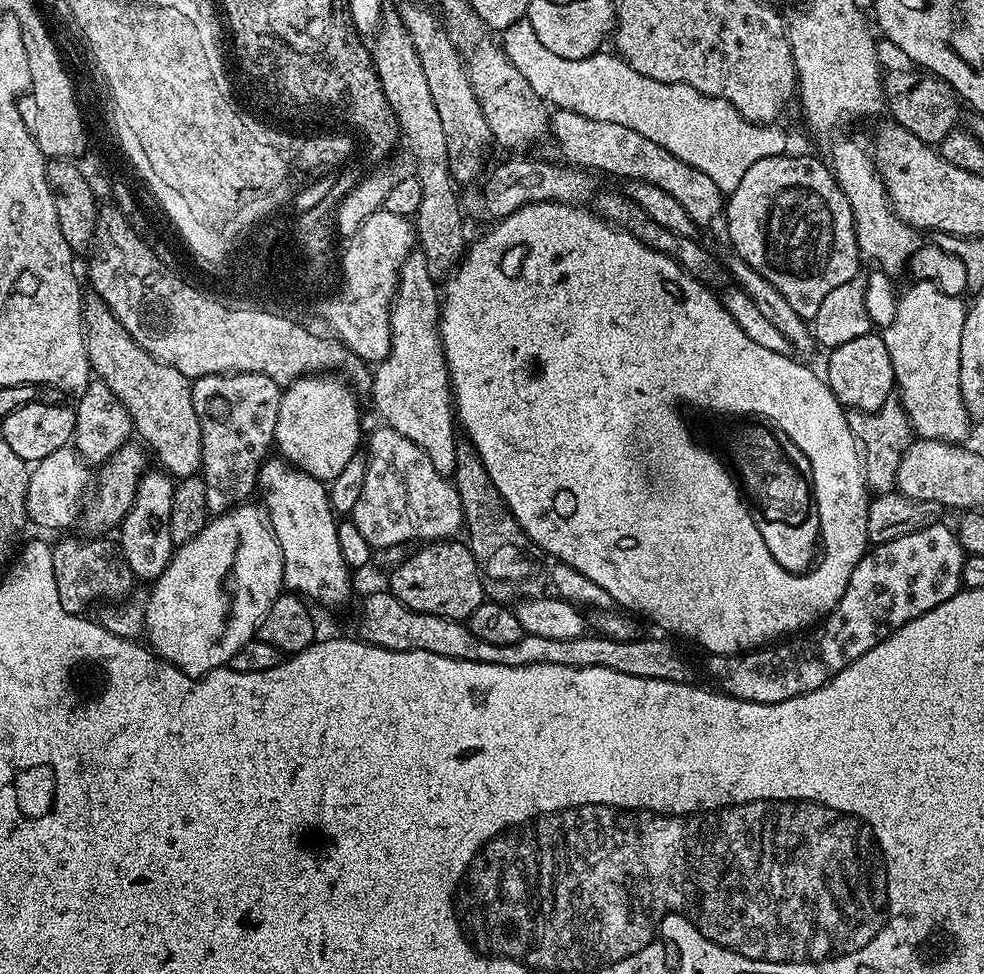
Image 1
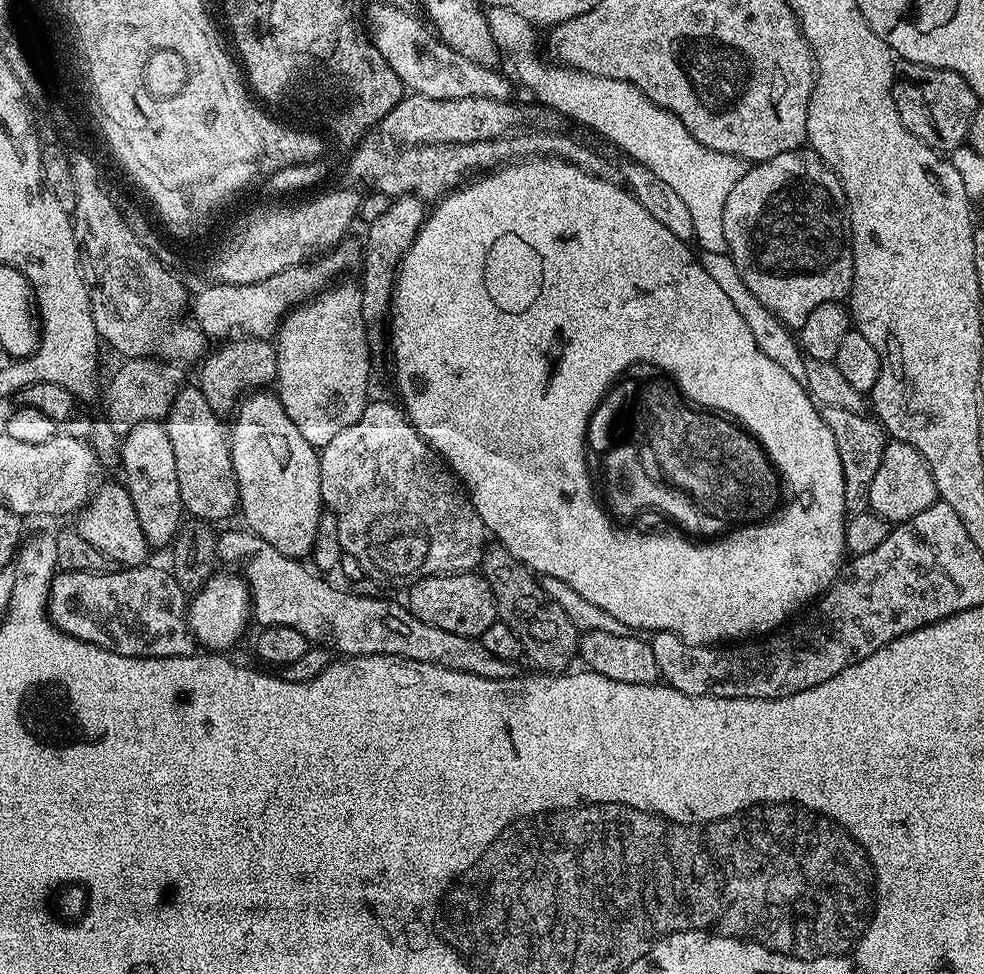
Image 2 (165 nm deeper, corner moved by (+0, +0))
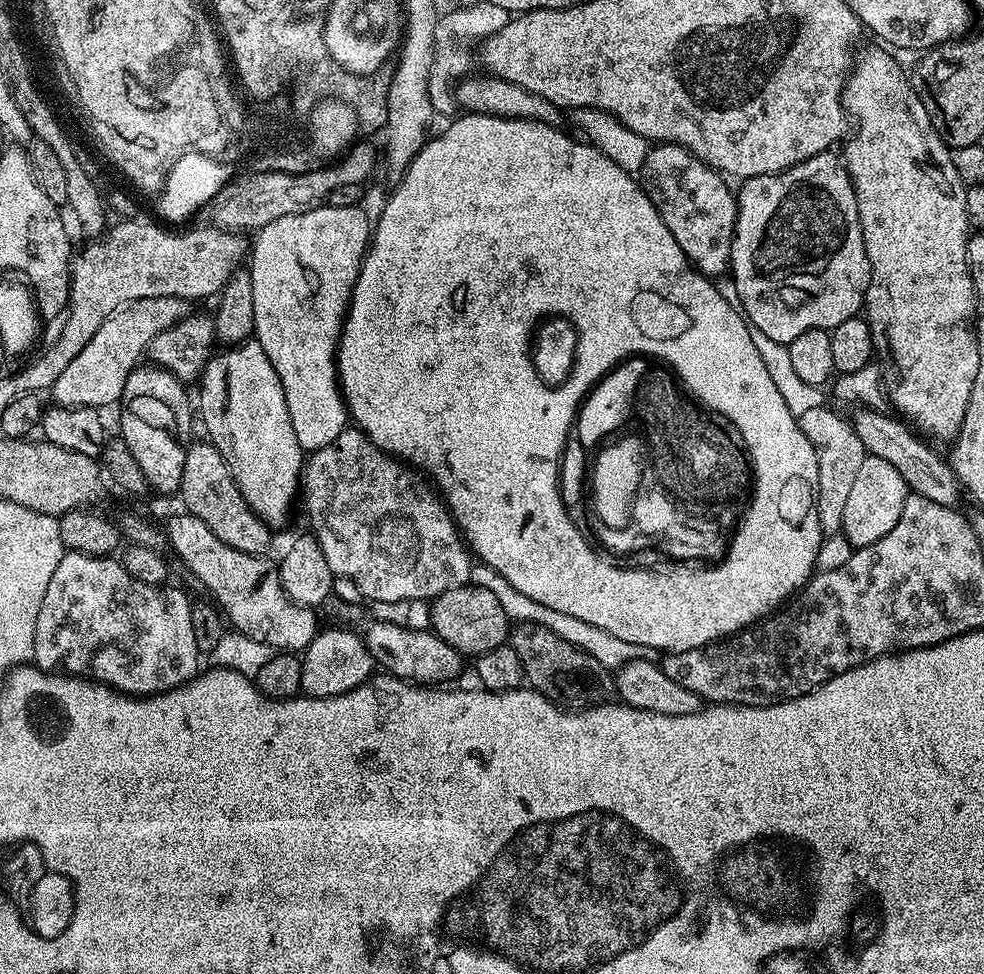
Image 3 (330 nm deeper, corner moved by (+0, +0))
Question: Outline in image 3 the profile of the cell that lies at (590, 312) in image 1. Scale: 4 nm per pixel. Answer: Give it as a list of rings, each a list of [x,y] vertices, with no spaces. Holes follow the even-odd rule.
[[[470,112],[470,113],[467,113],[467,114],[460,114],[460,117],[458,117],[458,118],[457,118],[457,120],[456,120],[456,121],[454,121],[454,122],[453,122],[453,124],[452,124],[452,125],[450,125],[450,126],[449,126],[449,128],[448,128],[448,129],[446,129],[446,130],[445,130],[445,132],[440,132],[440,133],[438,133],[438,134],[437,134],[437,136],[436,136],[436,133],[435,133],[435,135],[433,135],[433,136],[432,136],[432,137],[431,137],[431,138],[429,138],[429,139],[427,139],[427,140],[425,140],[425,142],[424,142],[424,145],[423,145],[423,146],[422,146],[422,150],[418,150],[418,154],[417,154],[417,155],[416,155],[416,157],[415,157],[415,158],[414,158],[414,159],[413,159],[413,160],[412,160],[412,161],[411,161],[411,162],[410,162],[410,166],[409,166],[409,167],[408,167],[408,168],[407,168],[407,169],[406,169],[406,171],[404,171],[404,177],[403,177],[403,178],[402,178],[402,179],[401,179],[401,180],[400,180],[400,181],[398,181],[398,183],[397,183],[397,184],[396,184],[396,185],[395,185],[395,187],[393,187],[393,188],[396,188],[396,189],[394,189],[394,190],[393,190],[393,192],[392,192],[392,197],[390,197],[390,198],[389,198],[389,200],[388,200],[388,201],[386,201],[386,202],[385,202],[385,204],[384,204],[384,209],[382,209],[382,210],[381,210],[381,212],[380,212],[380,217],[378,217],[378,218],[377,218],[377,220],[376,220],[376,217],[375,217],[375,220],[374,220],[374,227],[373,227],[373,230],[372,230],[372,239],[371,239],[371,241],[370,241],[370,243],[369,243],[369,246],[368,246],[368,251],[367,251],[367,252],[365,252],[365,254],[364,254],[364,260],[363,260],[363,262],[362,262],[362,263],[361,263],[361,264],[360,264],[360,273],[359,273],[359,274],[358,274],[358,278],[357,278],[357,279],[356,279],[356,284],[355,284],[355,286],[353,286],[353,287],[352,287],[352,300],[351,300],[351,301],[350,301],[350,303],[349,303],[349,304],[348,304],[348,315],[347,315],[347,316],[345,316],[345,318],[344,318],[344,329],[342,329],[342,330],[341,330],[341,332],[340,332],[340,343],[339,343],[339,344],[337,344],[337,346],[336,346],[336,374],[337,374],[337,377],[338,377],[338,379],[339,379],[339,381],[340,381],[340,391],[341,391],[341,392],[343,392],[343,394],[344,394],[344,403],[345,403],[345,404],[347,404],[347,405],[348,405],[348,415],[349,415],[349,417],[350,417],[350,420],[351,420],[351,423],[352,423],[352,424],[353,424],[353,425],[355,425],[355,427],[357,427],[357,428],[359,428],[359,429],[360,429],[360,431],[361,431],[361,432],[364,432],[364,433],[365,433],[365,434],[367,434],[367,435],[368,435],[368,438],[369,438],[369,440],[371,440],[371,442],[372,442],[372,445],[374,445],[374,446],[375,446],[375,448],[381,448],[381,450],[383,450],[383,452],[387,452],[387,453],[388,453],[388,455],[389,455],[389,456],[394,456],[394,457],[397,457],[397,458],[399,458],[399,459],[400,459],[400,460],[401,460],[401,461],[403,461],[403,463],[405,463],[405,464],[407,464],[407,465],[409,465],[409,466],[411,466],[411,467],[413,467],[413,468],[415,468],[415,469],[417,469],[417,470],[419,470],[419,471],[420,471],[420,472],[421,472],[421,473],[423,473],[423,475],[424,475],[424,476],[425,476],[425,477],[427,477],[427,479],[428,479],[428,480],[429,480],[429,481],[431,481],[431,483],[432,483],[432,484],[433,484],[433,485],[435,485],[435,487],[436,487],[436,488],[437,488],[437,489],[438,489],[438,492],[439,492],[439,495],[440,495],[440,496],[441,496],[441,497],[442,497],[442,499],[443,499],[443,501],[444,501],[444,503],[445,503],[445,504],[447,504],[447,505],[448,505],[448,511],[449,511],[449,512],[451,512],[451,513],[452,513],[452,518],[453,518],[453,520],[455,520],[455,522],[456,522],[456,527],[457,527],[457,528],[459,528],[459,530],[460,530],[460,535],[461,535],[461,537],[462,537],[462,539],[463,539],[463,541],[464,541],[464,543],[465,543],[465,544],[467,544],[467,545],[468,545],[468,547],[469,547],[469,549],[471,549],[471,551],[472,551],[472,552],[473,552],[473,553],[474,553],[474,556],[475,556],[475,559],[476,559],[476,560],[477,560],[477,561],[479,561],[479,563],[482,563],[482,564],[489,564],[489,566],[491,566],[491,568],[493,568],[493,570],[495,570],[495,571],[496,571],[496,574],[497,574],[497,576],[501,576],[501,577],[502,577],[502,578],[506,578],[506,582],[510,582],[510,586],[514,586],[514,590],[518,590],[518,591],[519,591],[519,592],[521,592],[521,593],[522,593],[522,594],[526,594],[526,598],[534,598],[534,602],[542,602],[542,606],[550,606],[550,610],[562,610],[562,614],[571,614],[571,616],[573,616],[573,618],[582,618],[582,622],[590,622],[590,626],[602,626],[602,630],[610,630],[610,634],[614,634],[614,638],[622,638],[622,642],[634,642],[634,643],[635,643],[635,644],[636,644],[636,645],[637,645],[637,646],[639,646],[639,648],[641,648],[641,649],[642,649],[642,650],[648,650],[648,648],[661,648],[661,650],[662,650],[662,651],[661,651],[661,653],[664,653],[664,654],[667,654],[667,653],[670,653],[670,652],[681,652],[681,651],[682,651],[682,650],[690,650],[690,649],[691,649],[691,648],[702,648],[702,647],[704,647],[704,645],[706,645],[706,644],[710,644],[710,643],[712,643],[712,641],[713,641],[713,640],[718,640],[718,639],[721,639],[721,638],[727,638],[727,637],[729,637],[729,636],[731,636],[731,635],[733,635],[733,634],[735,634],[735,633],[737,633],[737,632],[739,632],[739,631],[741,631],[741,630],[743,630],[743,629],[745,629],[745,628],[747,628],[747,627],[749,627],[749,626],[751,626],[751,625],[753,625],[753,624],[755,624],[755,623],[757,623],[757,622],[759,622],[759,621],[761,621],[761,620],[763,620],[763,619],[765,619],[765,617],[767,617],[767,616],[768,616],[768,615],[769,615],[769,614],[771,614],[771,613],[773,613],[773,612],[775,612],[775,611],[777,611],[777,609],[779,609],[779,608],[780,608],[780,607],[781,607],[781,605],[783,605],[783,604],[784,604],[784,603],[785,603],[785,601],[787,601],[787,600],[788,600],[788,599],[789,599],[789,597],[791,597],[791,596],[792,596],[792,595],[793,595],[793,594],[796,594],[796,593],[799,593],[799,591],[800,591],[800,589],[801,589],[801,588],[803,588],[803,587],[804,587],[804,585],[805,585],[805,584],[807,584],[807,583],[808,583],[808,581],[809,581],[809,580],[811,580],[811,579],[812,579],[812,577],[813,577],[813,575],[814,575],[814,569],[815,569],[815,568],[816,568],[816,555],[817,555],[817,554],[818,554],[818,550],[819,550],[819,549],[820,549],[820,541],[821,541],[821,539],[822,539],[822,533],[821,533],[821,530],[820,530],[820,523],[818,523],[818,521],[816,521],[816,518],[815,518],[815,515],[814,515],[814,513],[815,513],[815,511],[816,511],[816,483],[817,483],[817,482],[818,482],[818,458],[817,458],[817,457],[816,457],[816,455],[815,455],[815,454],[814,454],[814,446],[810,446],[810,442],[809,442],[809,441],[808,441],[808,439],[807,439],[807,438],[806,438],[806,434],[802,434],[802,430],[801,430],[801,429],[800,429],[800,422],[799,422],[799,419],[798,419],[798,418],[797,418],[797,417],[796,417],[796,416],[795,416],[795,415],[794,415],[794,414],[793,414],[793,413],[791,413],[791,412],[790,412],[790,409],[789,409],[789,407],[788,407],[788,406],[786,406],[786,403],[785,403],[785,399],[784,399],[784,398],[782,398],[782,396],[781,396],[781,394],[778,394],[778,389],[777,389],[777,387],[776,387],[776,386],[774,386],[774,383],[773,383],[773,379],[771,379],[771,378],[770,378],[770,375],[769,375],[769,373],[768,373],[768,372],[767,372],[767,370],[766,370],[766,367],[765,367],[765,365],[764,365],[764,362],[762,362],[762,358],[761,358],[761,356],[760,356],[760,354],[758,354],[758,349],[757,349],[757,347],[756,347],[756,346],[754,346],[754,343],[753,343],[753,339],[752,339],[752,338],[751,338],[751,336],[750,336],[750,325],[749,325],[749,323],[748,323],[748,321],[747,321],[747,319],[745,319],[745,317],[744,317],[744,316],[743,316],[743,315],[742,315],[742,312],[741,312],[741,309],[740,309],[740,308],[739,308],[739,307],[732,307],[732,306],[731,306],[731,305],[730,305],[730,303],[728,303],[728,301],[726,301],[726,300],[724,300],[724,298],[723,298],[723,296],[722,296],[722,294],[721,294],[721,293],[720,293],[720,292],[719,292],[719,290],[718,290],[718,288],[717,288],[717,285],[716,285],[716,284],[715,284],[715,283],[713,283],[713,281],[712,281],[712,280],[711,280],[711,279],[709,279],[709,277],[707,277],[707,276],[703,276],[703,275],[702,275],[702,273],[700,273],[700,271],[699,271],[699,270],[698,270],[698,269],[697,269],[697,268],[694,268],[694,267],[692,267],[692,263],[690,263],[690,261],[688,261],[688,259],[687,259],[687,258],[686,258],[686,254],[682,254],[682,246],[678,246],[678,242],[674,242],[674,234],[670,234],[670,230],[666,230],[666,222],[662,222],[662,218],[661,218],[661,217],[660,217],[660,215],[659,215],[659,214],[658,214],[658,210],[654,210],[654,206],[653,206],[653,205],[652,205],[652,203],[651,203],[651,202],[650,202],[650,198],[649,198],[649,197],[648,197],[648,196],[647,196],[647,195],[646,195],[646,193],[645,193],[645,192],[644,192],[644,189],[643,189],[643,187],[642,187],[642,184],[641,184],[641,181],[640,181],[640,180],[639,180],[639,179],[637,179],[637,177],[636,177],[636,176],[635,176],[635,175],[633,175],[633,173],[631,173],[631,172],[627,172],[627,171],[626,171],[626,170],[622,170],[622,166],[618,166],[618,165],[617,165],[617,164],[615,164],[615,163],[614,163],[614,162],[610,162],[610,158],[606,158],[606,154],[602,154],[602,153],[601,153],[601,152],[600,152],[600,151],[598,151],[598,149],[596,149],[596,148],[594,148],[594,147],[592,147],[592,145],[591,145],[591,144],[589,144],[589,143],[587,143],[587,142],[585,142],[585,141],[584,141],[584,140],[583,140],[583,139],[580,139],[580,138],[575,138],[575,139],[576,139],[576,140],[571,140],[571,138],[570,138],[570,137],[568,137],[568,136],[567,136],[567,134],[566,134],[566,133],[564,133],[564,132],[563,132],[563,130],[562,130],[562,129],[563,129],[563,127],[560,127],[560,126],[553,126],[553,125],[550,125],[550,124],[543,124],[543,123],[542,123],[542,122],[538,122],[538,121],[537,121],[537,120],[523,120],[523,119],[522,119],[522,118],[518,118],[518,117],[517,117],[517,116],[494,116],[494,115],[492,115],[492,113],[490,113],[490,112]],[[545,318],[563,318],[563,319],[566,319],[566,320],[569,320],[569,322],[571,322],[571,324],[573,324],[573,326],[574,326],[574,327],[576,327],[576,361],[574,361],[574,363],[572,363],[572,364],[571,364],[571,365],[570,365],[570,371],[569,371],[569,372],[568,372],[568,373],[567,373],[567,375],[565,375],[565,376],[564,376],[564,377],[563,377],[563,379],[561,379],[561,380],[560,380],[560,381],[559,381],[559,383],[557,383],[557,384],[556,384],[556,385],[555,385],[555,386],[549,386],[549,385],[547,385],[547,384],[545,384],[545,383],[544,383],[544,381],[543,381],[543,380],[541,380],[541,379],[540,379],[540,376],[539,376],[539,375],[537,375],[537,373],[536,373],[536,370],[535,370],[535,368],[533,368],[533,367],[531,367],[531,366],[530,366],[530,365],[529,365],[529,364],[528,364],[528,363],[526,363],[526,361],[525,361],[525,360],[524,360],[524,335],[525,335],[525,334],[526,334],[526,333],[528,333],[528,330],[529,330],[529,329],[530,329],[530,327],[534,327],[534,326],[537,326],[537,325],[539,325],[539,324],[540,324],[540,323],[541,323],[541,321],[543,321],[543,320],[544,320],[544,319],[545,319]],[[628,364],[644,364],[644,372],[640,372],[640,376],[636,376],[636,388],[632,388],[632,396],[628,396],[628,404],[624,404],[624,416],[620,416],[620,420],[616,420],[616,424],[612,424],[612,428],[604,428],[604,424],[600,424],[600,420],[592,420],[592,424],[584,424],[584,408],[588,408],[588,404],[592,404],[592,396],[596,396],[596,392],[600,392],[600,388],[604,388],[604,384],[608,384],[608,380],[612,380],[612,376],[616,376],[616,372],[620,372],[620,368],[628,368]],[[720,432],[740,432],[740,440],[744,440],[744,444],[749,444],[749,446],[750,446],[750,447],[751,447],[751,448],[752,448],[752,452],[753,452],[753,453],[754,453],[754,463],[755,463],[755,464],[756,464],[756,469],[757,469],[757,470],[758,470],[758,474],[759,474],[759,475],[760,475],[760,492],[759,492],[759,494],[757,494],[757,496],[756,496],[756,505],[755,505],[755,506],[754,506],[754,507],[753,507],[753,508],[752,508],[752,512],[751,512],[751,513],[750,513],[750,515],[749,515],[749,516],[748,516],[748,521],[747,521],[747,522],[746,522],[746,523],[744,523],[744,528],[743,528],[743,529],[742,529],[742,530],[741,530],[741,531],[740,531],[740,536],[739,536],[739,538],[738,538],[738,539],[736,539],[736,544],[732,544],[732,556],[728,556],[728,564],[724,564],[724,568],[720,568],[720,572],[712,572],[712,568],[716,568],[716,564],[712,564],[712,516],[708,516],[708,512],[712,512],[712,504],[700,504],[700,500],[708,500],[708,492],[712,492],[712,497],[714,497],[714,498],[715,498],[715,497],[716,497],[716,492],[720,492],[720,480],[728,480],[728,484],[724,484],[724,496],[740,496],[740,468],[708,468],[708,464],[684,464],[684,456],[680,456],[680,452],[696,452],[696,448],[692,448],[692,444],[700,444],[700,452],[708,452],[708,444],[712,444],[712,448],[716,448],[716,452],[720,452]],[[636,467],[640,467],[640,472],[641,472],[641,474],[642,474],[642,475],[644,475],[644,476],[640,476],[640,477],[636,477],[636,476],[628,476],[628,475],[630,475],[630,474],[631,474],[631,472],[632,472],[632,468],[636,468]],[[591,472],[592,472],[592,480],[593,480],[593,484],[592,484],[592,488],[564,488],[564,484],[568,484],[568,483],[572,483],[572,484],[576,484],[576,483],[578,483],[578,482],[579,482],[579,480],[580,480],[580,479],[582,479],[582,478],[583,478],[583,476],[588,476],[588,475],[590,475],[590,474],[591,474]],[[680,472],[690,472],[690,476],[696,476],[696,484],[690,484],[690,486],[689,486],[689,487],[688,487],[688,488],[696,488],[696,504],[680,504]],[[704,472],[712,472],[712,476],[716,476],[716,484],[708,484],[708,476],[704,476]],[[579,527],[580,527],[580,528],[581,528],[581,530],[582,530],[582,531],[584,531],[584,532],[589,532],[589,534],[590,534],[590,535],[592,535],[592,536],[593,536],[593,538],[594,538],[594,539],[596,539],[596,540],[587,540],[587,538],[586,538],[586,537],[584,537],[584,536],[583,536],[583,534],[582,534],[582,533],[580,533],[580,528],[579,528]]]

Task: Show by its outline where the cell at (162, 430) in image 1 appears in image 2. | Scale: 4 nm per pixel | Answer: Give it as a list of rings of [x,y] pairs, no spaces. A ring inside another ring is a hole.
[[[185,387],[174,398],[168,415],[163,421],[166,434],[170,434],[170,446],[174,446],[174,470],[178,470],[178,494],[184,504],[184,512],[197,521],[224,520],[238,508],[240,495],[236,475],[232,469],[232,445],[227,427],[220,425],[221,417],[210,410],[210,402],[201,394],[199,387]]]

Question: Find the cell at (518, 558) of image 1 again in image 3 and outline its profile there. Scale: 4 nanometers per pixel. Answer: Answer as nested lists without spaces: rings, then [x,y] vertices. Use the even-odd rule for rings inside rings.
[[[516,624],[510,632],[510,643],[522,658],[524,679],[537,692],[561,706],[572,710],[593,708],[595,704],[607,704],[616,696],[616,682],[613,673],[590,658],[581,648],[575,648],[566,638],[558,638],[549,628],[537,624]]]

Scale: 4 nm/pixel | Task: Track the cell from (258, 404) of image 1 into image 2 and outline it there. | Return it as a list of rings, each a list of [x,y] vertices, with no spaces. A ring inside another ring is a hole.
[[[233,338],[221,343],[216,353],[205,355],[199,361],[201,394],[210,402],[210,410],[217,414],[231,413],[245,394],[264,390],[276,378],[276,346],[272,340]]]

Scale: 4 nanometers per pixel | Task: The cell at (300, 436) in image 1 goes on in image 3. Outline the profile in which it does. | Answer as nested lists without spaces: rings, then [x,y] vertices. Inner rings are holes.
[[[321,206],[314,210],[306,210],[306,214],[286,214],[286,218],[278,218],[278,222],[270,222],[267,226],[259,229],[255,233],[254,239],[250,244],[250,263],[247,265],[248,273],[250,274],[250,282],[252,283],[252,293],[254,294],[254,339],[262,346],[262,350],[266,350],[266,358],[270,358],[270,366],[274,366],[274,370],[278,374],[278,378],[282,382],[282,390],[286,394],[286,410],[290,410],[290,422],[294,426],[294,434],[298,438],[298,446],[304,448],[305,453],[311,454],[317,452],[322,446],[330,446],[330,442],[334,442],[334,438],[338,438],[338,434],[342,434],[344,429],[349,427],[350,417],[348,415],[348,405],[344,403],[344,394],[340,391],[340,381],[336,374],[336,346],[340,343],[340,332],[344,329],[344,318],[348,315],[348,304],[352,300],[352,287],[356,284],[356,279],[360,273],[360,264],[364,260],[364,254],[368,251],[369,243],[372,239],[373,225],[370,223],[370,216],[363,212],[363,207],[360,206],[334,206],[329,208]]]

